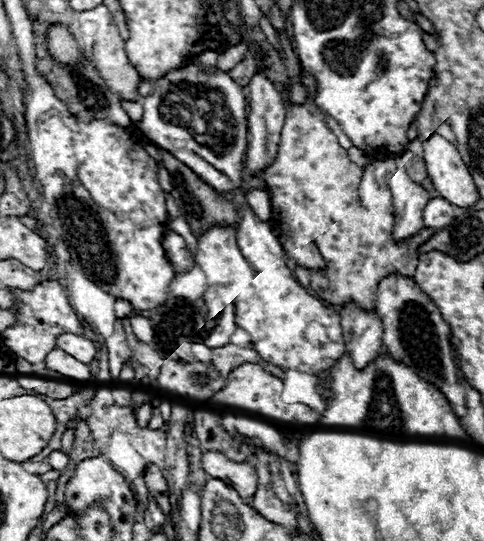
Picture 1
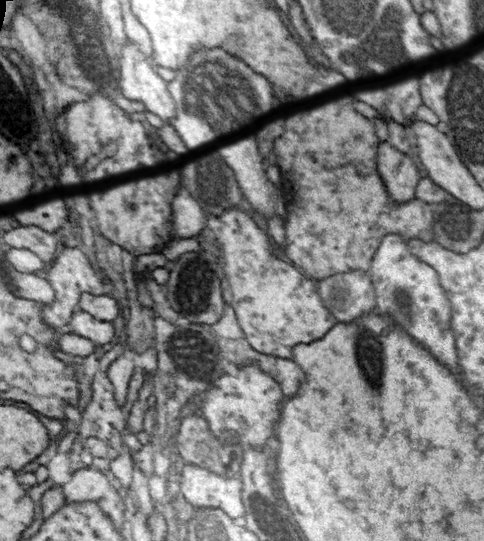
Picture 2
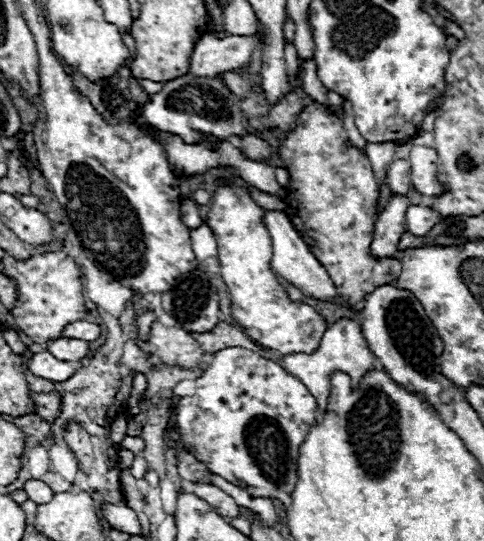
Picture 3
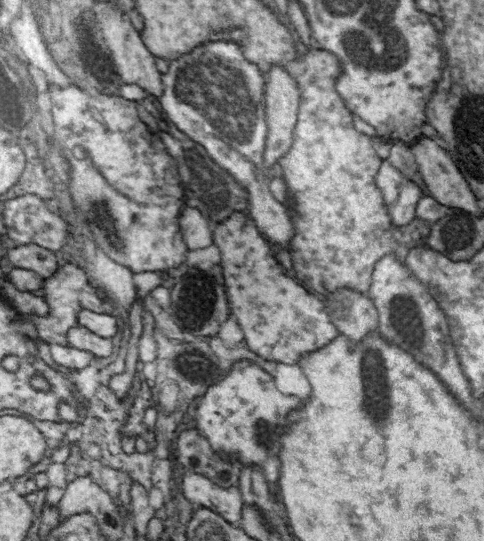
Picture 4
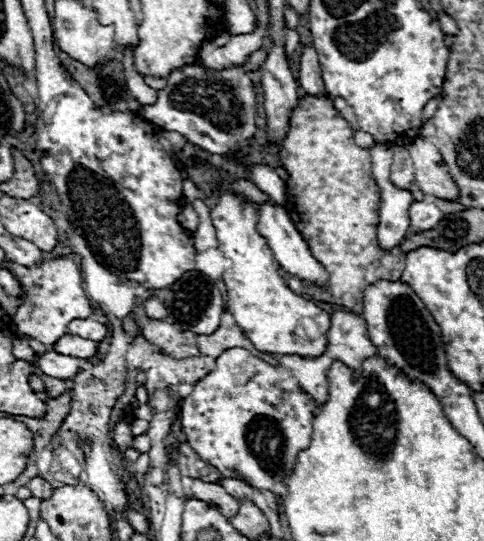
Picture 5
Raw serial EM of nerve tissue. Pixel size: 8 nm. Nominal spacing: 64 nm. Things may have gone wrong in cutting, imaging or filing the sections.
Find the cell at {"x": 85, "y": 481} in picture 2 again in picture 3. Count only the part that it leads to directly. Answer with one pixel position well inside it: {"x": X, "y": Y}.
{"x": 72, "y": 521}

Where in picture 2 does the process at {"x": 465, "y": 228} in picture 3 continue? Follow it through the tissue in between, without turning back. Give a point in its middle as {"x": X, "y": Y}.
{"x": 459, "y": 229}

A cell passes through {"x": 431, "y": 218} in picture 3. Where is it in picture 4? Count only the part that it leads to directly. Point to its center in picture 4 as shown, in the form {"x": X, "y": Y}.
{"x": 427, "y": 208}

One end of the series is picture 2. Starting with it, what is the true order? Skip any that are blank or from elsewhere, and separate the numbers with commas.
2, 4, 1, 5, 3

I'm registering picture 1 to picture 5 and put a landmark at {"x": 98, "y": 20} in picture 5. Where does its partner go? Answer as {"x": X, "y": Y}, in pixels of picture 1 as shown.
{"x": 83, "y": 35}

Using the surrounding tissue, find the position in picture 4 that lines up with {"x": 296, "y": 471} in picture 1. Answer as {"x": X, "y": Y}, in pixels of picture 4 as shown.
{"x": 279, "y": 494}

